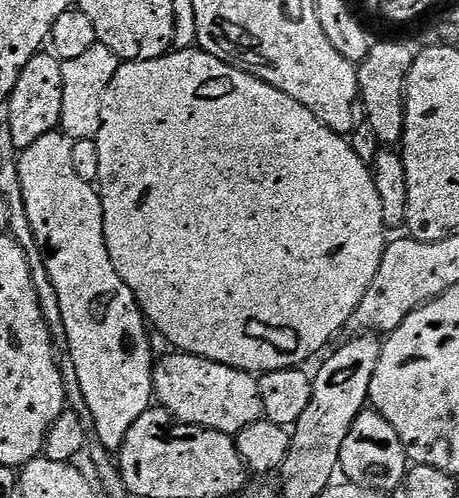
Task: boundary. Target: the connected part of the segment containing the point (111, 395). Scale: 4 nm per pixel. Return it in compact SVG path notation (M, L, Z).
M55 132L48 136L40 136L40 140L36 140L36 144L32 144L27 150L19 153L20 181L24 192L24 203L28 212L28 220L32 224L32 232L35 233L35 239L44 252L48 276L52 276L52 288L56 288L56 300L60 300L60 316L64 320L64 341L70 345L70 358L68 358L68 362L69 365L76 368L76 380L80 384L82 402L84 406L90 409L90 414L94 417L94 426L92 422L93 437L94 434L98 437L98 442L104 449L118 452L121 451L124 440L132 428L132 424L136 424L136 420L140 420L140 416L144 416L144 412L151 409L152 403L155 401L154 367L156 365L156 357L150 347L151 331L148 329L146 316L143 314L142 309L139 308L132 288L128 288L128 284L124 284L120 272L116 272L116 268L108 256L108 244L104 240L104 208L102 207L102 196L91 183L83 180L80 172L76 172L76 164L72 164L73 147L74 142L61 132Z

